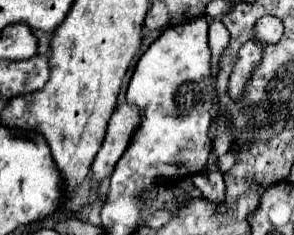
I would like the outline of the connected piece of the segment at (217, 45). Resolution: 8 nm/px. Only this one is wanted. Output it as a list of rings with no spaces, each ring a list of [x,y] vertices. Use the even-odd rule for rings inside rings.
[[[213,20],[209,25],[209,48],[211,48],[211,54],[213,54],[213,58],[211,58],[211,74],[213,76],[217,76],[217,64],[213,64],[213,62],[217,62],[219,52],[227,46],[227,42],[229,42],[229,32],[223,28],[221,20]]]

